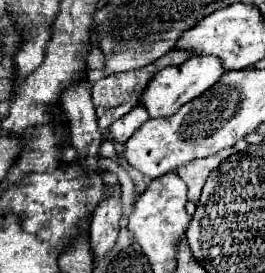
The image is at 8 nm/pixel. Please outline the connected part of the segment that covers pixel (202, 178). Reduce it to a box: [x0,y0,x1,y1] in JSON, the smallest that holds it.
[176,148,236,204]

